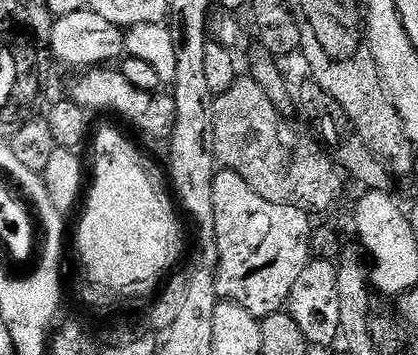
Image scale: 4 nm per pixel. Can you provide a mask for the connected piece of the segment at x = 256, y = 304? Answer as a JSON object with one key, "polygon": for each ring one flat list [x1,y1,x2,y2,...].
{"polygon":[[227,169,215,172,210,198,216,210,216,244,220,258,215,269,217,296,229,303,242,305,242,309,246,309,261,321,267,315,285,310,288,298,292,296,294,283,298,281,298,277,302,277,302,269,306,269,306,265,313,258,314,223,308,220,311,219,309,212,299,211,297,207,290,205,274,205,258,197,258,193,254,193,254,189,250,189,250,185,246,185,246,181,238,177,238,173]]}

